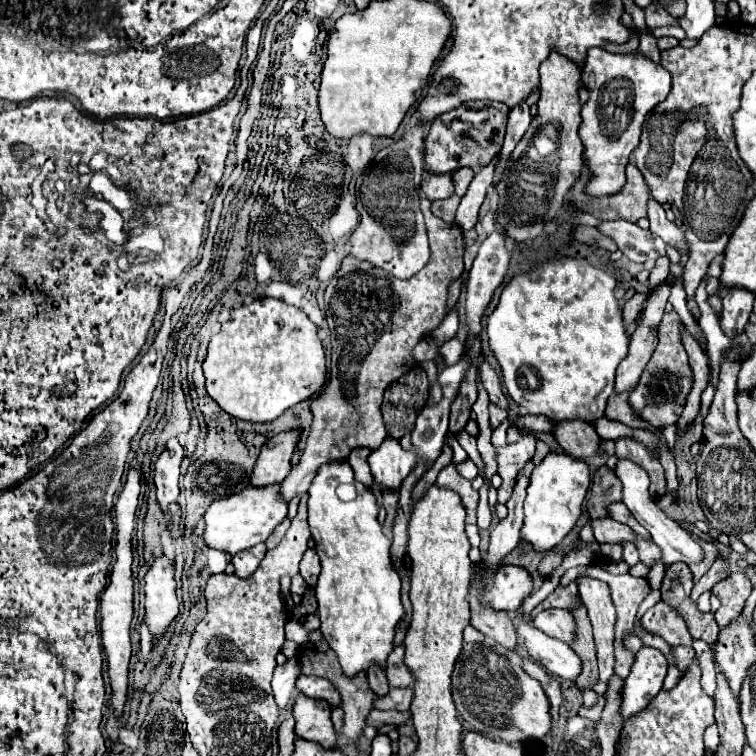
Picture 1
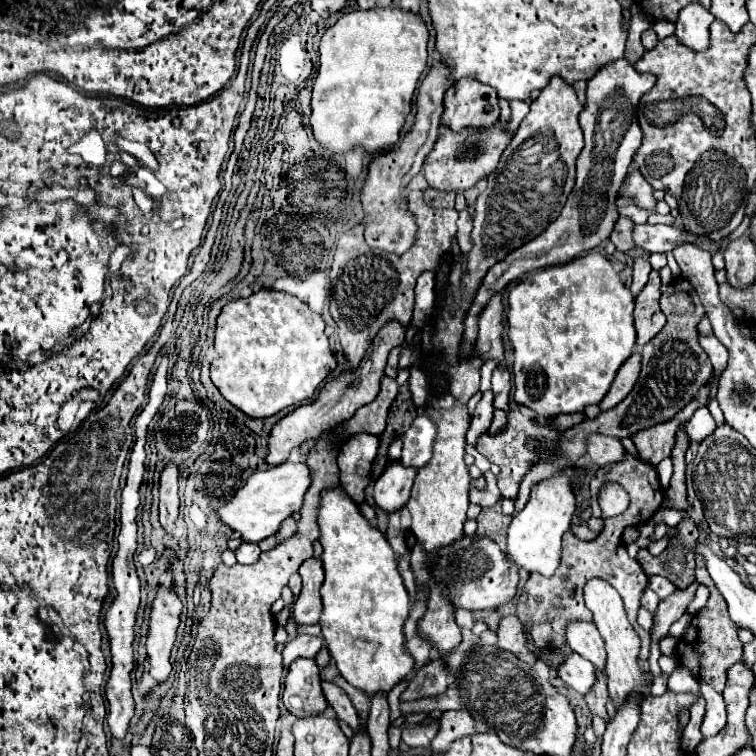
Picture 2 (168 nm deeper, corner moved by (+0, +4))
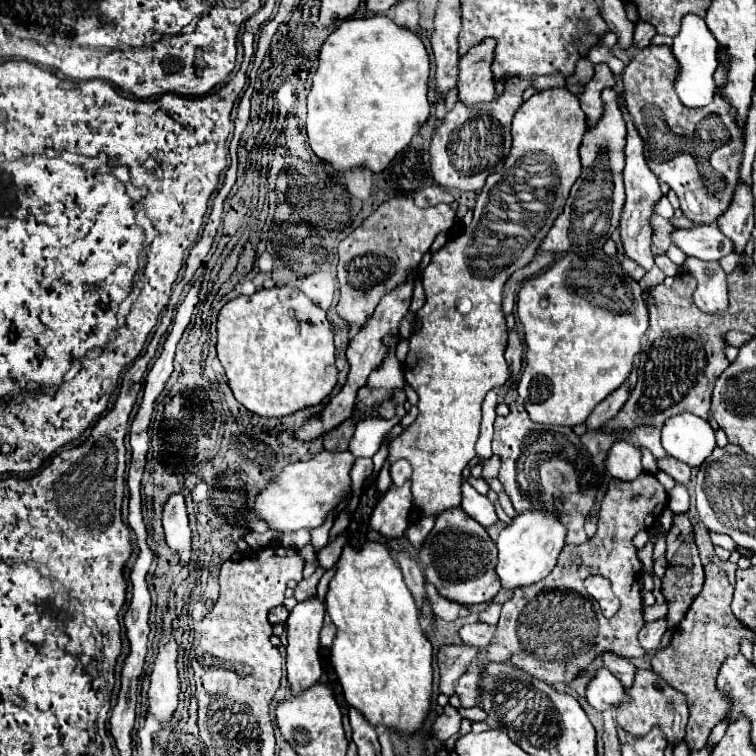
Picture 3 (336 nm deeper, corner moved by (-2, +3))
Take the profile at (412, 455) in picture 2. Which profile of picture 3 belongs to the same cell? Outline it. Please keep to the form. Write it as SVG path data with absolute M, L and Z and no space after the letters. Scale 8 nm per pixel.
M396 460L390 466L390 478L392 478L392 486L402 486L412 474L412 466L408 460Z

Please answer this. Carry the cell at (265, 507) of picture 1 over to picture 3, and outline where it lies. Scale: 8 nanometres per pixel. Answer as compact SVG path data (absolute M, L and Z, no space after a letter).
M320 452L312 460L288 464L278 478L256 498L256 514L282 534L300 528L318 528L324 524L330 510L334 510L352 490L352 454L350 452Z

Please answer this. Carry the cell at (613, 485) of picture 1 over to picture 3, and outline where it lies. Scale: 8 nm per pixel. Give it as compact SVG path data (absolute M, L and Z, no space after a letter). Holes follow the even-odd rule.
M648 472L640 474L632 482L622 482L616 478L610 480L599 510L598 530L594 538L580 546L564 546L550 576L538 584L518 588L514 596L502 606L496 634L486 648L486 656L458 680L456 694L460 694L462 708L476 706L480 680L488 662L512 664L526 674L554 686L558 682L570 684L602 652L634 658L646 654L636 638L644 626L640 586L642 564L632 538L638 530L648 530L656 524L662 510L666 508L666 500L666 490ZM592 574L608 576L608 580L614 584L614 596L620 600L620 610L612 618L604 618L598 602L586 594L582 582Z

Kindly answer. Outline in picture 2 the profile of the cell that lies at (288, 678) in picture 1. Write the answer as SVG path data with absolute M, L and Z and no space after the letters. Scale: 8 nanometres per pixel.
M312 635L294 637L282 651L282 665L290 667L290 663L296 659L314 659L322 643L324 643L322 637L312 637Z

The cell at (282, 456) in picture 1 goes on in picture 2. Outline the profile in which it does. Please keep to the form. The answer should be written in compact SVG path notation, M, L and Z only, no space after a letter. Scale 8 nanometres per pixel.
M388 323L388 327L384 327L376 339L372 341L370 349L366 351L362 363L358 365L358 369L354 373L342 373L336 381L330 381L322 393L318 395L318 399L314 399L312 403L304 403L300 407L296 407L292 413L288 413L284 419L280 419L268 439L268 457L266 463L270 467L276 467L280 463L284 463L290 455L292 449L300 447L304 441L312 439L312 437L320 437L324 431L332 429L334 425L350 419L356 409L360 409L362 405L370 403L372 399L376 399L378 391L380 391L380 379L384 375L384 367L386 367L386 359L392 347L402 345L404 343L404 333L406 329L400 323Z

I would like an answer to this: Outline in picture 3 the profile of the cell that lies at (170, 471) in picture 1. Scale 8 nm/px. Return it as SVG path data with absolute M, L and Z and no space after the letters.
M174 494L164 504L164 532L166 532L166 544L182 554L192 550L192 534L188 524L188 512L184 506L184 496Z

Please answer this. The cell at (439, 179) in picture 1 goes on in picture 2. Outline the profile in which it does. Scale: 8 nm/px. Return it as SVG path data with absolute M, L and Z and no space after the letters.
M512 101L510 103L512 109L512 117L508 127L502 127L500 121L494 123L492 129L466 129L460 133L452 133L450 129L442 129L438 141L434 143L434 149L428 153L426 163L424 163L424 177L428 181L428 185L432 189L442 189L442 191L466 191L470 187L474 187L482 177L490 175L498 161L502 151L508 147L510 137L516 133L520 121L528 115L528 103L524 101Z

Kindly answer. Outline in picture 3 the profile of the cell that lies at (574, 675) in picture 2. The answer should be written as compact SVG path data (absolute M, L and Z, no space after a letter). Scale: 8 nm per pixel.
M606 668L598 670L594 680L588 684L586 698L588 698L590 706L594 706L598 712L618 708L620 704L626 704L630 700L622 682Z

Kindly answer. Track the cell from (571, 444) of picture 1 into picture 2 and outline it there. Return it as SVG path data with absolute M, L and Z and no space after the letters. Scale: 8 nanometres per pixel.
M592 435L592 439L588 439L588 455L598 467L606 467L624 457L624 447L616 437Z

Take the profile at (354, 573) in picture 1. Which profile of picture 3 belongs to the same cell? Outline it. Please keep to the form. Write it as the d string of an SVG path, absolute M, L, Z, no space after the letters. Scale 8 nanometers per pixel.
M368 542L362 550L354 550L346 544L336 568L336 576L330 580L326 594L326 608L336 626L332 666L342 686L344 700L362 712L372 726L382 724L386 728L394 728L402 738L410 738L422 728L430 712L432 696L432 644L420 628L414 598L402 580L398 564L378 542Z

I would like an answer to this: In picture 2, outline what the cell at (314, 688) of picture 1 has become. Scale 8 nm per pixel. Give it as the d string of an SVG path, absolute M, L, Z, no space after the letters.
M322 681L322 691L324 691L328 705L336 711L338 719L346 721L352 729L356 729L360 725L360 719L356 715L356 709L352 707L348 695L340 687L336 687L334 683L328 683L328 681Z

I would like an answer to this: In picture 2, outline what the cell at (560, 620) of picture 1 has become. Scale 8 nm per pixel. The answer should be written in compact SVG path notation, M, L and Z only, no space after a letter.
M570 621L566 625L566 643L572 651L576 651L584 659L592 661L600 671L604 671L604 661L606 661L604 641L592 623Z

